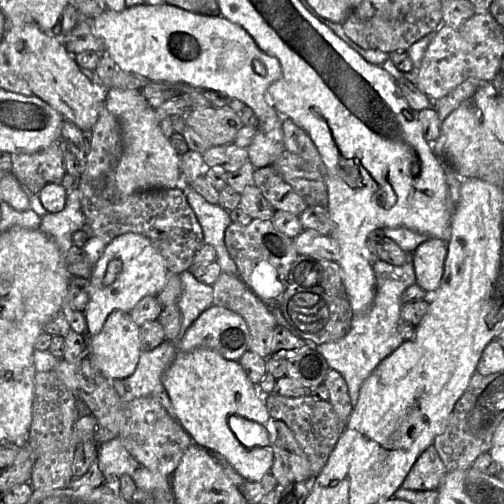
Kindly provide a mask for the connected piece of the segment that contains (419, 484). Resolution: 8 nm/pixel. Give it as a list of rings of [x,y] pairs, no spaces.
[[[430,445],[418,456],[401,487],[422,491],[437,489],[447,472],[436,449]]]

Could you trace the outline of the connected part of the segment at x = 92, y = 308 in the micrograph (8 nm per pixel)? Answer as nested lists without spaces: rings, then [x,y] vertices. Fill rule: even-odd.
[[[129,232],[107,243],[102,256],[93,266],[89,278],[89,302],[83,311],[88,337],[95,336],[101,331],[111,312],[115,310],[130,312],[143,297],[157,296],[166,284],[167,273],[164,258],[147,237]],[[113,259],[122,262],[122,269],[112,284],[105,285],[104,277],[108,264]]]

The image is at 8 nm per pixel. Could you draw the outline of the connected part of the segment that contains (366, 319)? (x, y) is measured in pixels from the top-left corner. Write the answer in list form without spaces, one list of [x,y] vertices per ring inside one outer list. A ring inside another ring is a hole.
[[[412,253],[409,254],[411,260],[402,266],[391,265],[382,259],[374,262],[372,267],[376,279],[376,294],[371,306],[362,313],[354,313],[346,336],[337,341],[317,345],[317,351],[325,358],[329,369],[338,371],[345,379],[353,407],[358,401],[364,380],[404,341],[398,330],[404,304],[402,294],[408,287],[416,284]]]

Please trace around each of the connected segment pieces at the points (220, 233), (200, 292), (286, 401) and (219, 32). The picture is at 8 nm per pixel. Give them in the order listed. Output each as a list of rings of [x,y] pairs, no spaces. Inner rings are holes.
[[[185,186],[183,192],[202,228],[203,243],[214,247],[216,251],[215,261],[219,263],[220,252],[222,252],[222,255],[225,254],[225,230],[232,222],[229,211],[222,208],[219,204],[207,202],[191,186]]]
[[[189,271],[179,274],[182,293],[177,302],[181,313],[181,327],[178,334],[185,335],[196,318],[213,305],[213,288],[198,281]]]
[[[275,393],[266,394],[264,404],[270,417],[283,421],[305,453],[312,477],[316,477],[325,466],[340,438],[346,422],[339,419],[328,400],[314,398],[309,394],[299,397],[285,397]]]
[[[147,3],[126,7],[116,12],[106,9],[93,19],[94,34],[101,38],[105,51],[114,60],[118,68],[134,72],[157,82],[186,82],[204,89],[224,92],[251,107],[258,118],[256,133],[248,151],[248,161],[256,168],[270,166],[285,149],[283,141],[282,117],[273,107],[267,92],[268,87],[281,77],[280,61],[263,52],[251,35],[240,25],[220,16],[206,16],[164,3]],[[253,60],[262,61],[266,75],[261,76],[253,69]]]

